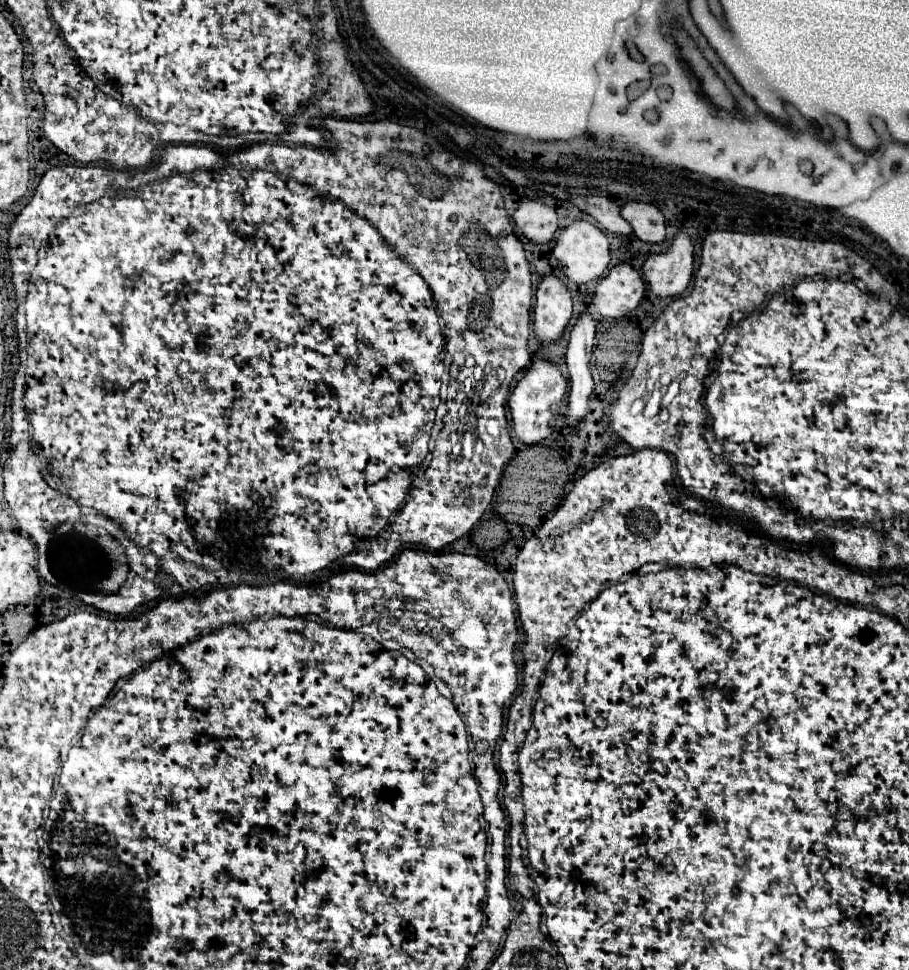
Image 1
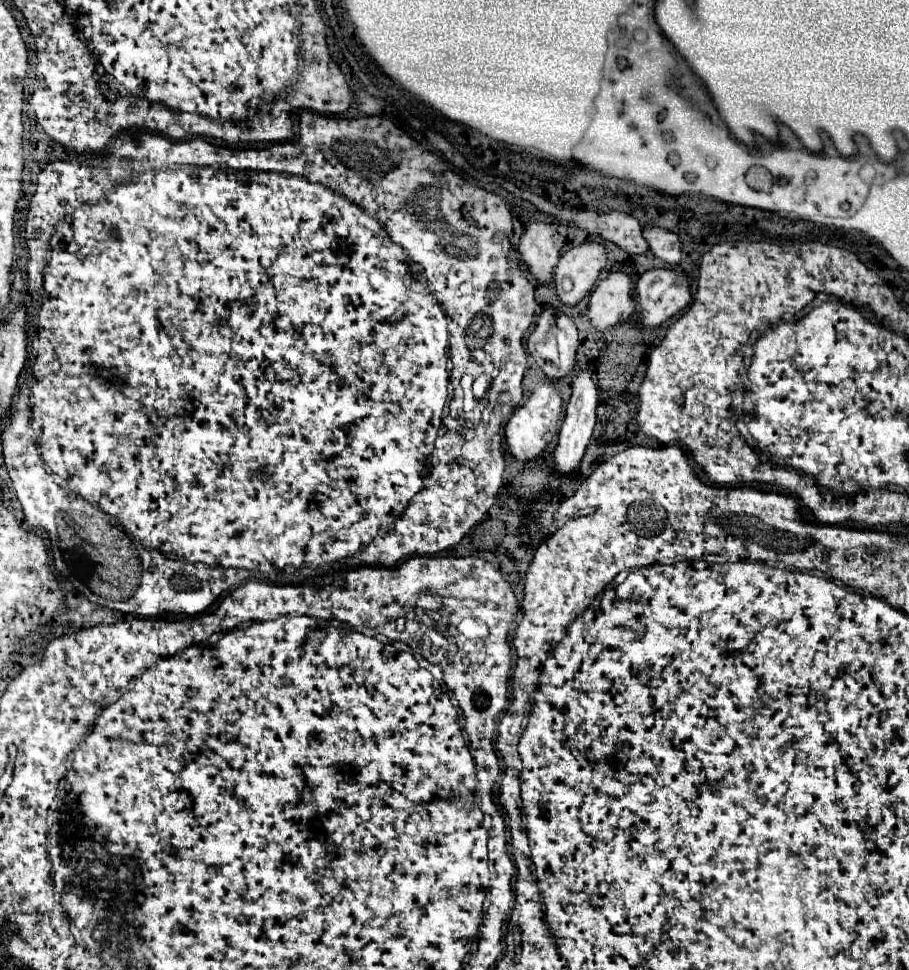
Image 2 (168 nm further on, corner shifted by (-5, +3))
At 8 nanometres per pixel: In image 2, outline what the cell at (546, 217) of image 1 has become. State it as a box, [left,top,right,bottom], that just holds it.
[519,220,565,284]

